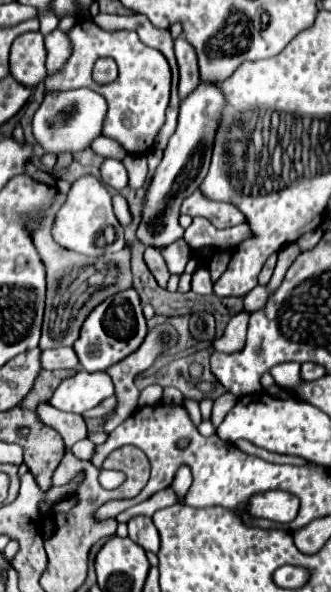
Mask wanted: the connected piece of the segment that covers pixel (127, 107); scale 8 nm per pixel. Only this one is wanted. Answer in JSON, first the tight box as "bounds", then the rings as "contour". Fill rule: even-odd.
{"bounds":[45,20,171,154],"contour":[[[79,20],[71,30],[67,30],[71,40],[71,56],[67,64],[57,74],[45,78],[47,90],[73,90],[73,88],[91,88],[99,92],[107,104],[109,112],[103,124],[103,134],[117,140],[129,154],[147,154],[153,148],[155,136],[165,122],[165,110],[169,104],[171,90],[171,70],[165,56],[147,48],[135,32],[109,32],[99,28],[93,20]],[[111,56],[119,66],[119,76],[111,84],[97,84],[91,78],[91,70],[97,58]]]}

